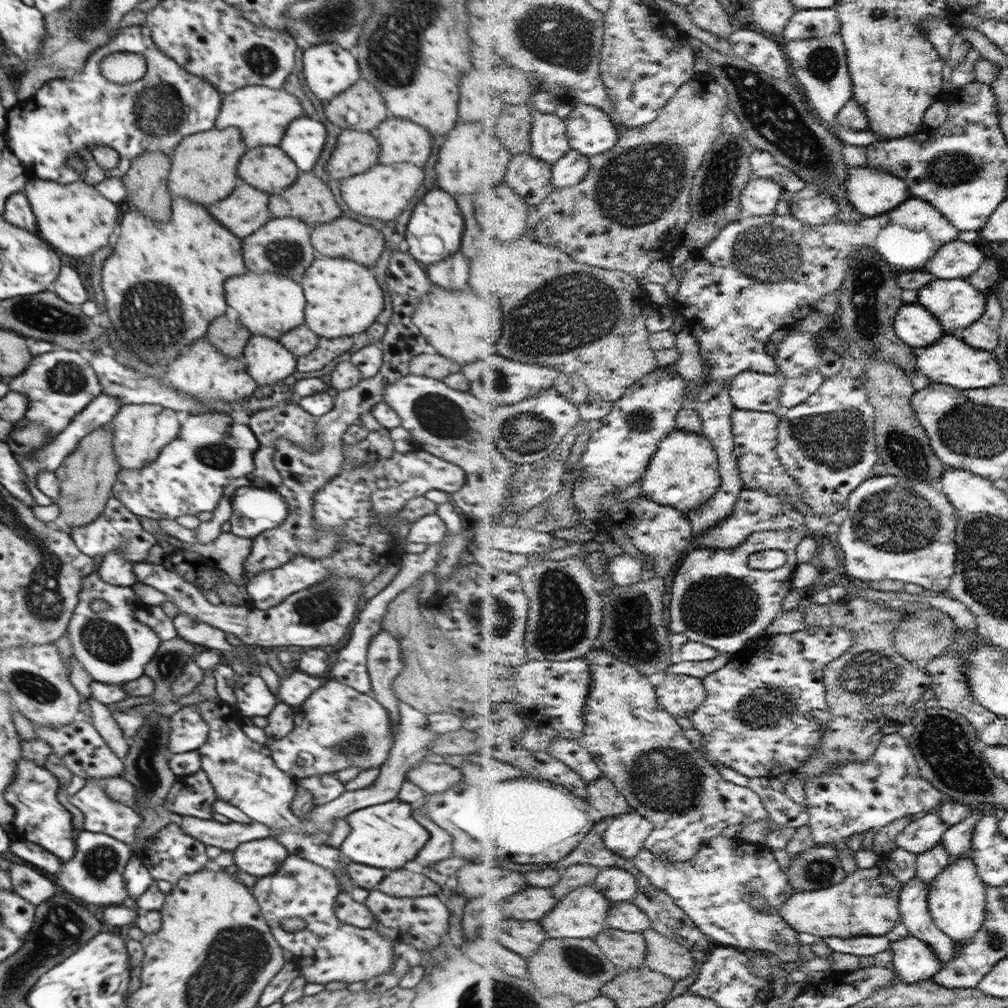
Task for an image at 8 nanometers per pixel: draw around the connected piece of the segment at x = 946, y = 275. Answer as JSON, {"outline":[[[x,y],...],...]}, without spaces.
{"outline":[[[952,239],[926,263],[926,272],[941,279],[966,279],[978,270],[986,256],[976,244]]]}

